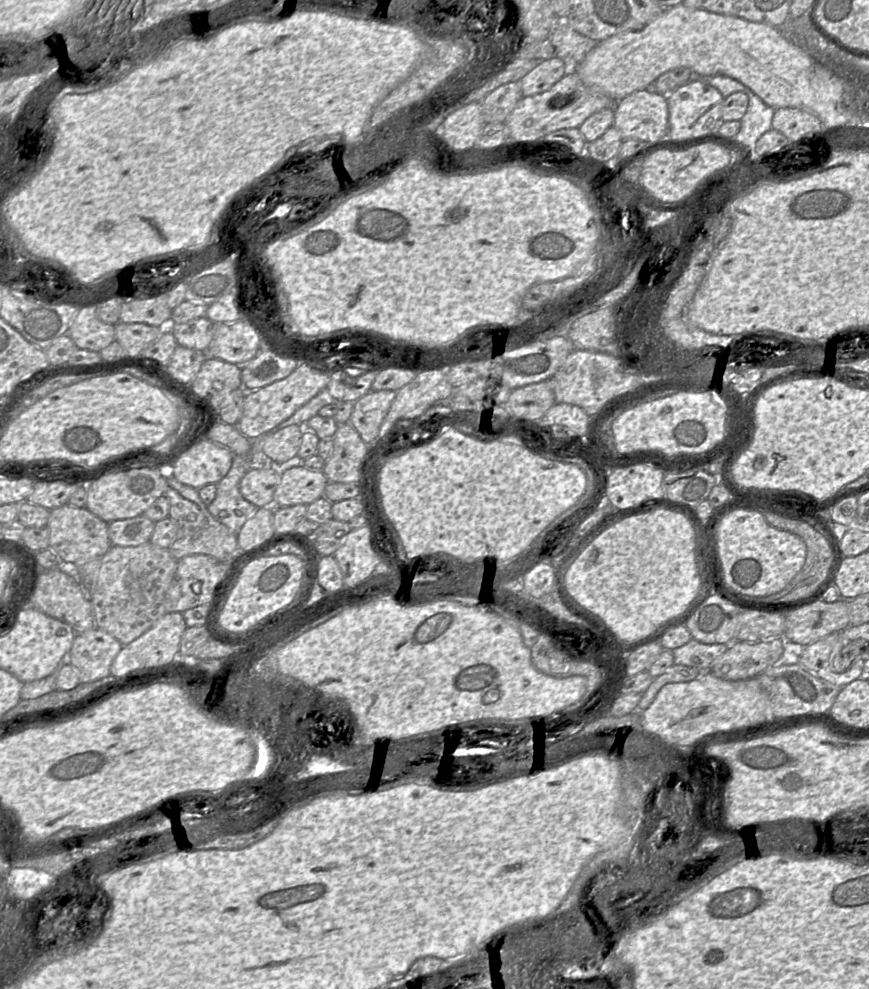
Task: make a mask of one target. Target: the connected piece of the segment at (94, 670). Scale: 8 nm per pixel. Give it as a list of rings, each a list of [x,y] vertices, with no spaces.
[[[100,628],[76,634],[67,661],[75,667],[81,683],[89,683],[110,675],[110,667],[123,645]]]

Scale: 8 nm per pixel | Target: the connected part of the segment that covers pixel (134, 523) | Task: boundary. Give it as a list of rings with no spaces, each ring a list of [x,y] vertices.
[[[139,515],[108,523],[108,536],[112,546],[136,547],[150,542],[154,528],[153,521]]]

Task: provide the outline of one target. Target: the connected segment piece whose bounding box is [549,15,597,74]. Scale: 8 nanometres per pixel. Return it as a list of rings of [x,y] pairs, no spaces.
[[[556,15],[556,24],[549,35],[555,56],[565,63],[565,74],[576,73],[578,65],[586,54],[593,49],[597,41],[572,29],[564,19]]]

